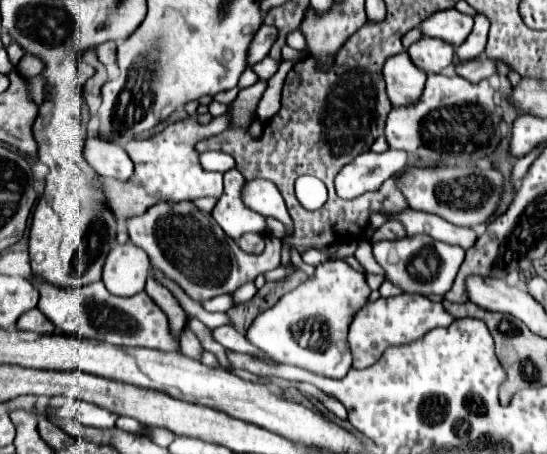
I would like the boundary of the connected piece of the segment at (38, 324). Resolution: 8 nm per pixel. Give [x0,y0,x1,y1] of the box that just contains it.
[16,308,54,334]

